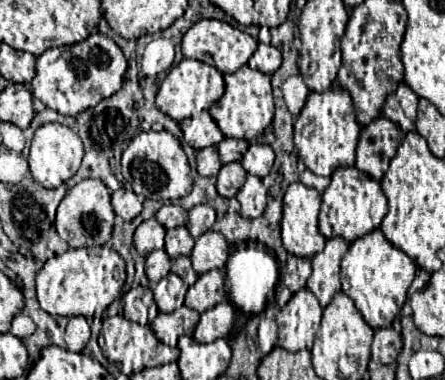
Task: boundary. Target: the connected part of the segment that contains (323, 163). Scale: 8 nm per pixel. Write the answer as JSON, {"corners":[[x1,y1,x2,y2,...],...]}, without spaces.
{"corners":[[331,85,327,91,311,91,307,103,295,121,295,147,305,167,317,175,329,177,339,165,355,163,355,147,361,133,361,125,355,119,355,107,349,91,339,85]]}

